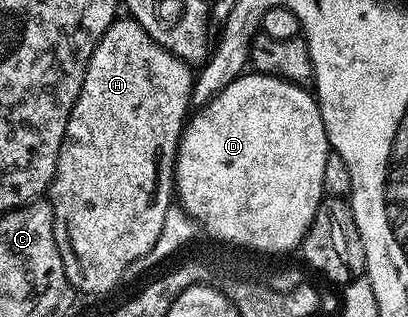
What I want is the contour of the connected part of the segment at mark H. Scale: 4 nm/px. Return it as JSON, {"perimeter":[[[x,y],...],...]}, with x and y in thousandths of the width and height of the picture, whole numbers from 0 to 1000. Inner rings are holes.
{"perimeter":[[[316,54],[282,57],[279,76],[250,107],[250,126],[235,142],[211,208],[196,306],[167,366],[167,394],[157,420],[157,445],[147,457],[132,571],[123,580],[118,606],[118,637],[127,647],[132,675],[137,785],[147,798],[147,823],[157,823],[157,861],[172,896],[181,902],[184,921],[213,918],[221,931],[250,931],[257,918],[275,915],[287,893],[301,890],[304,849],[314,849],[324,823],[353,811],[353,798],[363,798],[363,785],[382,773],[382,748],[392,748],[392,722],[402,722],[402,672],[412,672],[412,659],[422,650],[422,618],[431,603],[426,521],[436,495],[436,448],[446,438],[449,410],[461,385],[461,353],[468,347],[466,297],[473,278],[475,237],[461,202],[449,186],[431,183],[382,129],[373,129],[373,117],[363,117],[358,95],[333,63]]]}

